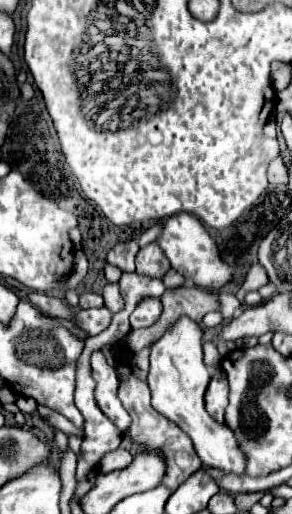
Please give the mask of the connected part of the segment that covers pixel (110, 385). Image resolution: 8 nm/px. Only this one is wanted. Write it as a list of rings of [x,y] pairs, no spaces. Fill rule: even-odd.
[[[101,350],[93,352],[91,370],[95,374],[95,388],[97,388],[95,402],[99,402],[103,414],[107,414],[107,418],[111,418],[111,422],[115,422],[115,426],[119,426],[119,430],[125,434],[131,424],[131,416],[117,398],[117,388],[119,388],[117,372],[111,364],[107,364]]]

